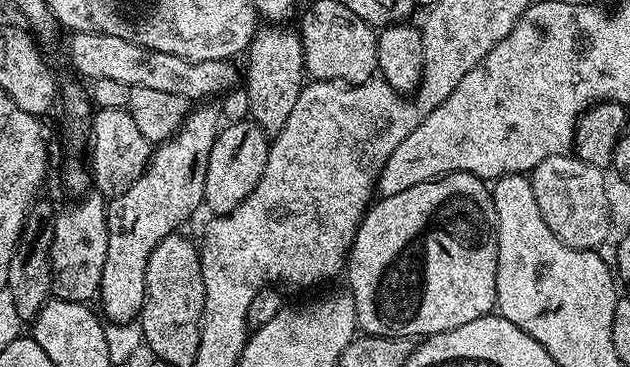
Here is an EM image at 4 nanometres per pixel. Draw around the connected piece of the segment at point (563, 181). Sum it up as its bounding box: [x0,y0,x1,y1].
[529,154,611,249]

